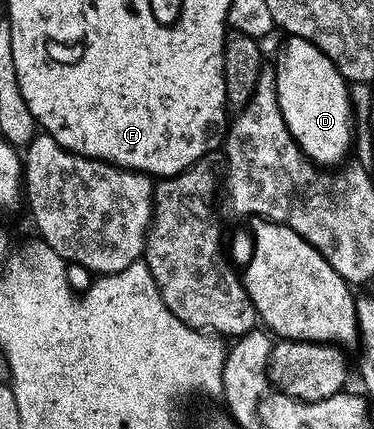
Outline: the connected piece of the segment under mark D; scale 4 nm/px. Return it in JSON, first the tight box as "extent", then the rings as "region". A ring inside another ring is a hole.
{"extent":[272,36,350,167],"region":[[[287,36],[285,40],[286,42],[283,43],[282,50],[278,53],[278,58],[272,62],[274,82],[276,83],[276,99],[280,107],[280,115],[284,115],[284,123],[288,127],[290,134],[296,139],[296,143],[302,148],[302,153],[310,158],[315,165],[319,167],[341,166],[347,160],[346,152],[350,149],[350,93],[346,90],[348,82],[346,78],[340,75],[340,71],[332,63],[332,59],[328,59],[328,55],[324,55],[324,51],[320,51],[320,47],[316,47],[308,39],[300,39],[299,37]]]}

